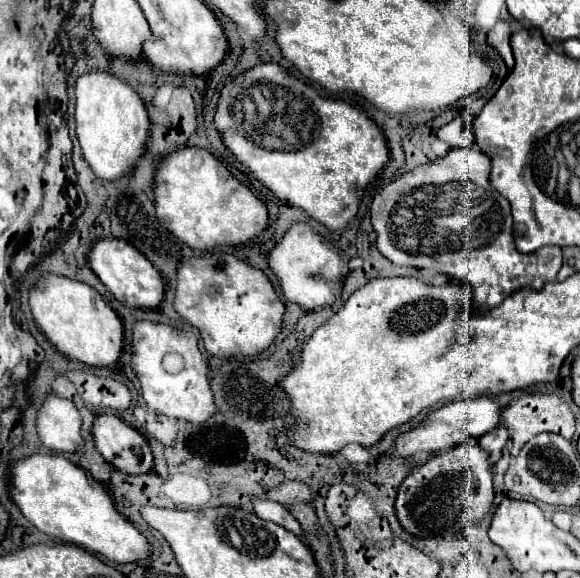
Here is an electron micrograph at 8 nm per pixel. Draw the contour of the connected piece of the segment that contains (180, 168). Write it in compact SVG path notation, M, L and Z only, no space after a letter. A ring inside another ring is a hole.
M179 148L161 162L155 174L155 208L159 224L199 252L247 244L269 226L267 206L203 148Z

